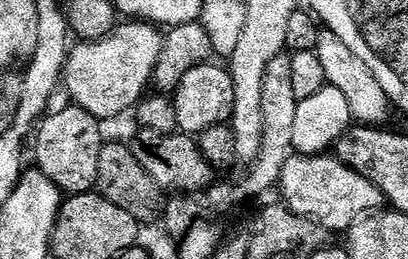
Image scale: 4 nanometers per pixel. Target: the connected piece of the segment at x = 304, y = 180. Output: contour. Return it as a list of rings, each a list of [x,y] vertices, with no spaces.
[[[294,155],[287,159],[283,163],[279,180],[280,189],[282,197],[280,200],[286,209],[290,209],[297,217],[314,221],[326,231],[332,229],[348,231],[358,218],[376,210],[380,206],[377,204],[382,204],[383,201],[380,189],[368,177],[353,172],[329,155],[315,157]]]

